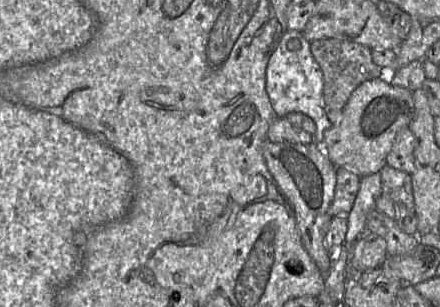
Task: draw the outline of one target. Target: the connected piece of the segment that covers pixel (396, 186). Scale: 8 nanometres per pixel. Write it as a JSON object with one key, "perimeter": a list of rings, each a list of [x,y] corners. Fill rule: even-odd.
{"perimeter":[[[386,164],[380,171],[381,195],[395,202],[402,203],[414,212],[414,197],[411,175],[396,170]]]}

